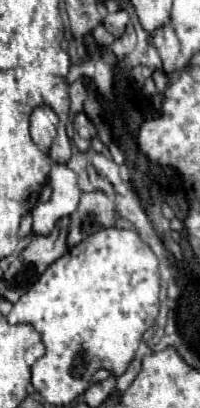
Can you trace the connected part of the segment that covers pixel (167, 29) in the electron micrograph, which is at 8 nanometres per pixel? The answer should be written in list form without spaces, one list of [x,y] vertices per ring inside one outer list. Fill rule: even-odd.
[[[165,23],[159,29],[155,29],[151,33],[151,43],[157,47],[157,51],[161,55],[163,71],[167,71],[167,73],[175,71],[175,63],[177,63],[181,49],[179,49],[179,39],[177,39],[171,23]]]

